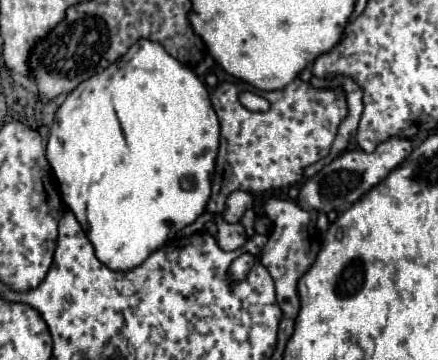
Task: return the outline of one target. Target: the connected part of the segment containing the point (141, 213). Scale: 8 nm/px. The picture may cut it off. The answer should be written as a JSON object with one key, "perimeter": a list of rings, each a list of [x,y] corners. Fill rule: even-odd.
{"perimeter":[[[140,40],[120,62],[84,80],[66,96],[54,118],[46,158],[58,178],[63,202],[84,226],[96,258],[110,270],[132,270],[204,212],[218,144],[220,126],[204,84],[158,42]]]}

